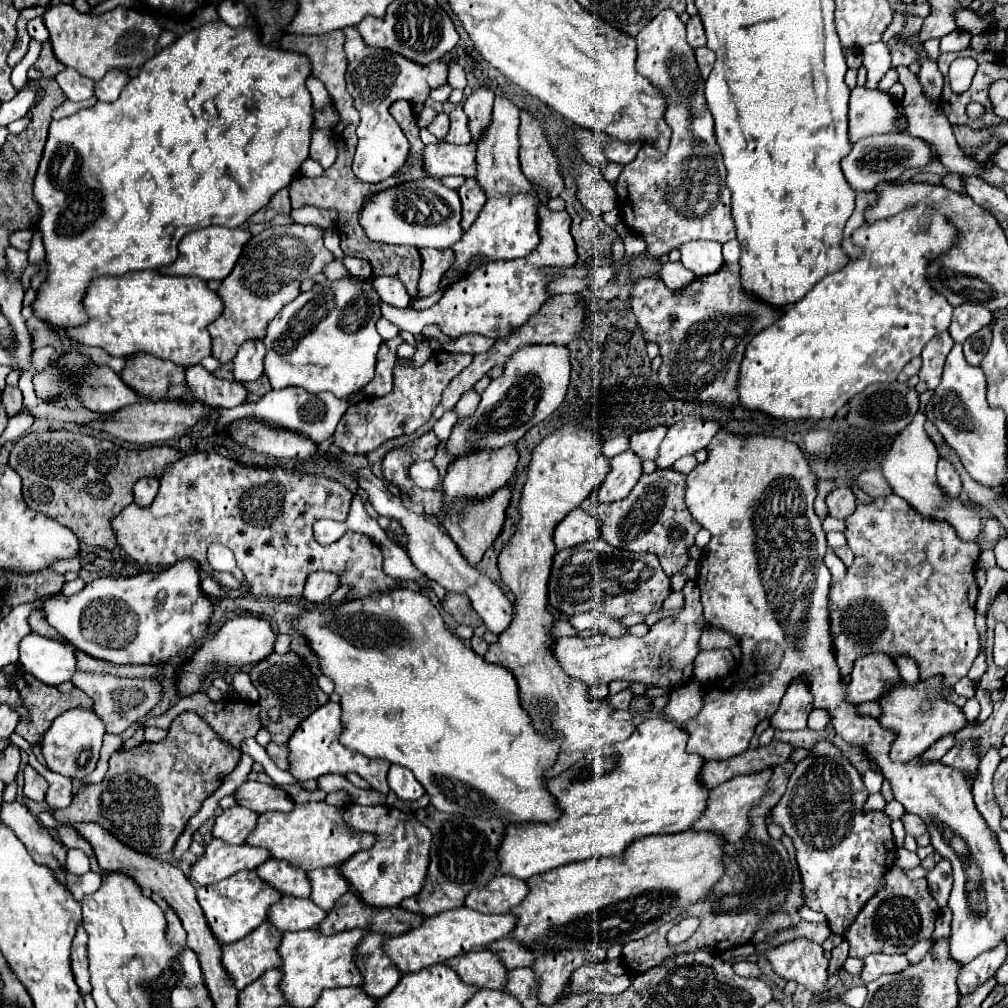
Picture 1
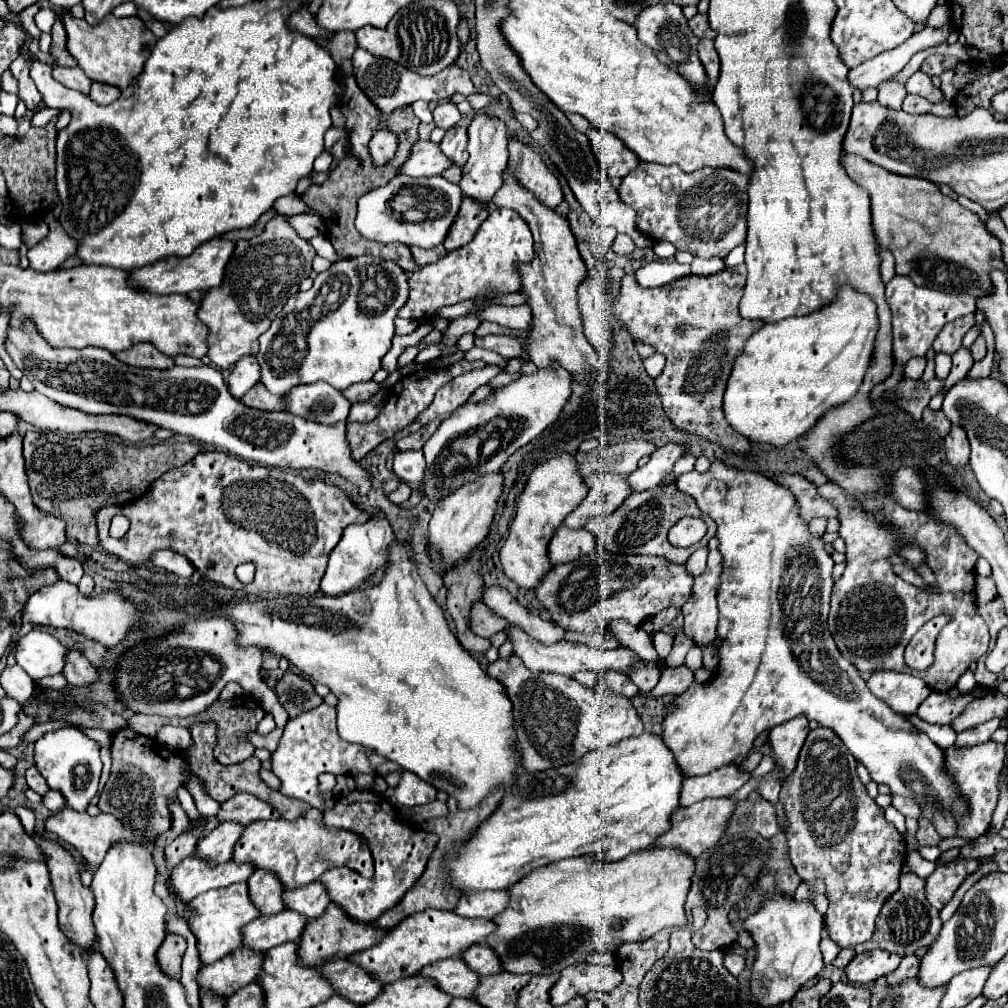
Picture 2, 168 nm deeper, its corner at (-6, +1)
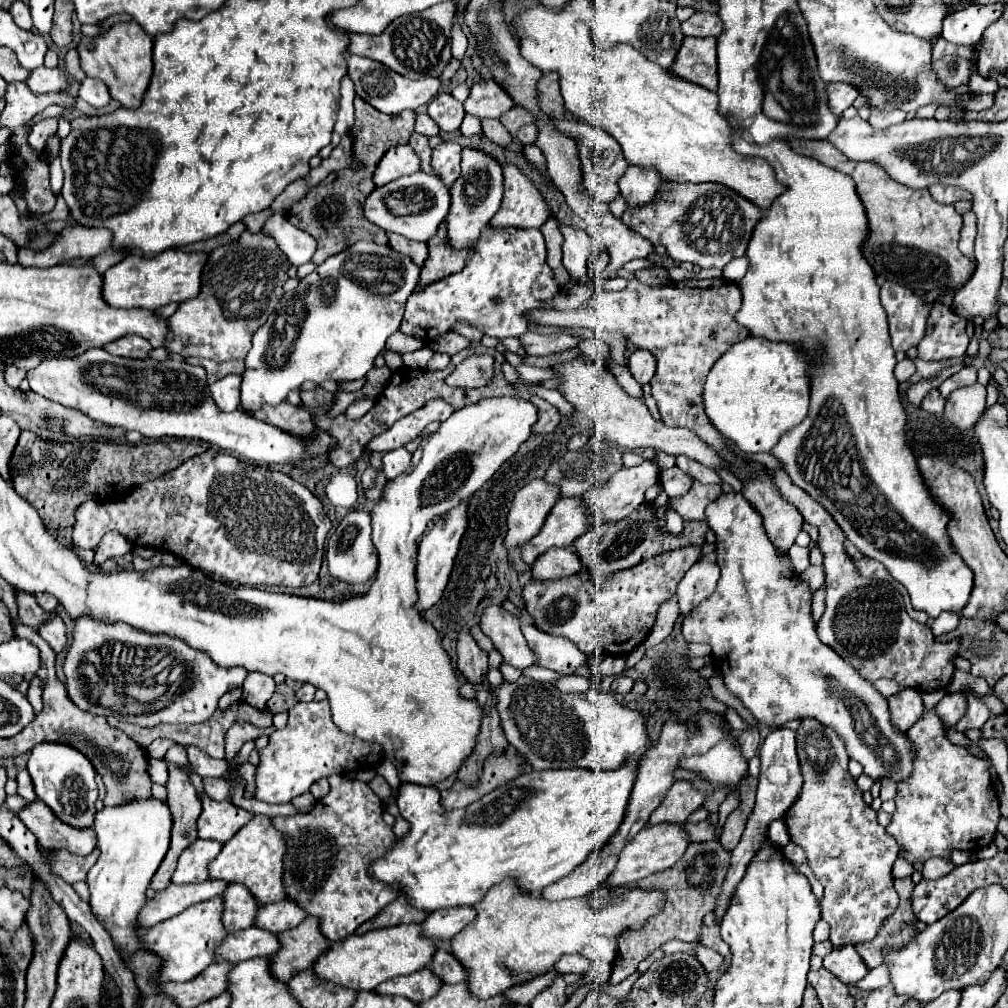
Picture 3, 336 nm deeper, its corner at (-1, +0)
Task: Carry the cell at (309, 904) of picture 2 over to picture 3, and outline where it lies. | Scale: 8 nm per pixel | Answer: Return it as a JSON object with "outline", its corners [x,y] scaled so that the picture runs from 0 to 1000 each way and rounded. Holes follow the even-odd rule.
{"outline":[[[278,893],[264,899],[258,899],[254,909],[254,919],[260,919],[272,927],[278,927],[286,921],[296,919],[304,911],[304,903],[298,901],[292,893]]]}

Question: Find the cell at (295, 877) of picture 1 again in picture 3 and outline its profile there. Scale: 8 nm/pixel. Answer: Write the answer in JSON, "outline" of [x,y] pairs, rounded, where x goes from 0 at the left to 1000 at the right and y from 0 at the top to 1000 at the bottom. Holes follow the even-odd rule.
{"outline":[[[228,877],[220,891],[224,897],[220,915],[226,925],[242,923],[252,917],[258,897],[252,889],[248,889],[248,883],[242,877]]]}

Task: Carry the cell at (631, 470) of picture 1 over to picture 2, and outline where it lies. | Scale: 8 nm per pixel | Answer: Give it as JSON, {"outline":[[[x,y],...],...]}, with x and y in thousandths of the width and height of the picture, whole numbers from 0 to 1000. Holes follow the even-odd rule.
{"outline":[[[582,471],[580,481],[582,493],[557,519],[564,525],[576,525],[588,513],[606,511],[626,491],[620,473],[614,471]]]}

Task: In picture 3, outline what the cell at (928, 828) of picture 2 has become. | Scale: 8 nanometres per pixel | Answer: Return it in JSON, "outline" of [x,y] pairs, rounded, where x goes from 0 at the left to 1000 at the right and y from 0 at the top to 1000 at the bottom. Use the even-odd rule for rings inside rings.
{"outline":[[[917,702],[911,716],[901,724],[903,734],[907,736],[909,754],[907,754],[907,770],[903,774],[897,774],[891,778],[891,792],[889,792],[889,806],[885,810],[885,815],[881,817],[879,825],[889,831],[893,841],[893,849],[897,849],[901,855],[915,853],[919,855],[925,849],[937,849],[940,851],[944,841],[956,841],[956,843],[970,843],[984,835],[988,817],[992,813],[992,802],[990,802],[990,790],[984,782],[982,774],[982,754],[970,752],[962,748],[958,742],[946,740],[935,722],[935,712],[927,702]]]}

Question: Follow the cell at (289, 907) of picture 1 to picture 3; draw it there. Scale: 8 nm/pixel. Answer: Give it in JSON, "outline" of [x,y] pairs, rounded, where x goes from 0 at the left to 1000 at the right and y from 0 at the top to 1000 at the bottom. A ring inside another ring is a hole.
{"outline":[[[244,921],[240,925],[230,925],[216,938],[216,950],[236,956],[254,948],[272,948],[278,942],[276,929],[262,921]]]}

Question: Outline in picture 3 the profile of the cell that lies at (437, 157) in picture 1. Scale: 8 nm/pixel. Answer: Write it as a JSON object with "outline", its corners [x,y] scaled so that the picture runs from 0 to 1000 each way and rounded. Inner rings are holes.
{"outline":[[[399,143],[395,147],[387,147],[379,161],[375,163],[375,171],[371,173],[371,183],[381,185],[397,175],[405,175],[417,169],[417,157],[409,149],[407,143]]]}

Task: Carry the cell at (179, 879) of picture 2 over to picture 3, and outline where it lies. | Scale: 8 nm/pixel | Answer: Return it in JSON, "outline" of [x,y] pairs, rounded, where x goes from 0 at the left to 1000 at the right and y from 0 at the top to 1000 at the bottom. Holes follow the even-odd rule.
{"outline":[[[204,873],[196,877],[167,877],[167,881],[155,885],[151,893],[147,893],[145,901],[141,901],[137,909],[139,921],[149,921],[161,913],[175,909],[190,897],[200,893],[208,893],[220,889],[226,881],[224,873]]]}

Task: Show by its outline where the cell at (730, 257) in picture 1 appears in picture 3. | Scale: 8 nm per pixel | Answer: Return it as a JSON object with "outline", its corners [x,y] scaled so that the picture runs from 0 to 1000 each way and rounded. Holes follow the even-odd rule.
{"outline":[[[734,254],[734,256],[726,256],[726,258],[718,264],[716,274],[722,276],[722,278],[726,278],[726,280],[734,280],[736,274],[740,272],[740,266],[742,266],[742,262],[740,262],[738,254]]]}

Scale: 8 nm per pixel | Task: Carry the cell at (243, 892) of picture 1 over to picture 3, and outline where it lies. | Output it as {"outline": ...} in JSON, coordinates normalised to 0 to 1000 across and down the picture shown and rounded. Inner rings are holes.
{"outline":[[[208,891],[208,893],[196,895],[188,901],[185,901],[183,905],[179,905],[177,909],[173,909],[169,913],[163,913],[163,915],[143,923],[141,938],[165,952],[163,962],[157,964],[157,968],[153,968],[155,974],[159,974],[159,976],[169,974],[169,972],[185,974],[188,970],[194,970],[210,954],[214,954],[214,940],[220,937],[220,933],[226,927],[220,917],[220,905],[222,905],[222,893]]]}

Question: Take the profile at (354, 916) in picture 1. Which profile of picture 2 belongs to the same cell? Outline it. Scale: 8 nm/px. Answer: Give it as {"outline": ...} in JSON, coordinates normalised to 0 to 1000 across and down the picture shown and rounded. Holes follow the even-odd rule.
{"outline":[[[328,896],[316,912],[305,914],[305,920],[301,922],[301,928],[297,930],[297,936],[295,936],[295,945],[297,945],[295,951],[297,951],[297,957],[301,959],[313,959],[314,955],[328,953],[328,951],[342,951],[348,945],[354,945],[372,938],[382,930],[382,926],[384,926],[382,922],[372,922],[366,916],[356,916],[346,912],[340,906],[340,902],[336,902],[336,898]]]}

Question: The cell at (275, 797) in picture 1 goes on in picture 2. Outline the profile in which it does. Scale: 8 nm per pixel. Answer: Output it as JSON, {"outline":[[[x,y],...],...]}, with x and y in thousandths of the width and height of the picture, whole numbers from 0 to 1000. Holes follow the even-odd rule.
{"outline":[[[237,787],[237,789],[229,791],[227,795],[219,797],[215,813],[247,818],[257,813],[277,813],[277,807],[269,799],[257,795],[255,791],[251,791],[247,787]]]}

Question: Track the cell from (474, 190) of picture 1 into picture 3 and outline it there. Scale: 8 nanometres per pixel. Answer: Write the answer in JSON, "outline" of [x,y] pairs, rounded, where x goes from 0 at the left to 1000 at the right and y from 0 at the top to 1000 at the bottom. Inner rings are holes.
{"outline":[[[438,220],[435,224],[435,230],[431,236],[425,238],[425,246],[427,246],[427,254],[417,270],[417,280],[415,282],[427,282],[431,278],[437,278],[438,274],[444,274],[444,272],[450,272],[454,268],[460,266],[462,258],[464,258],[464,246],[458,246],[458,248],[452,248],[444,242],[444,236],[442,236],[442,220]]]}

